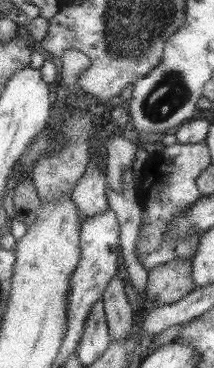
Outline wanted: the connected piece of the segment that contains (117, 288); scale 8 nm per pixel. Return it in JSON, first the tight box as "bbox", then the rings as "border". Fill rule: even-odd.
{"bbox":[103,276,136,340],"border":[[[115,276],[106,289],[103,302],[105,303],[105,311],[109,320],[109,329],[114,340],[125,340],[133,334],[136,329],[134,322],[134,312],[132,306],[128,302],[128,294],[126,294],[125,278]]]}

